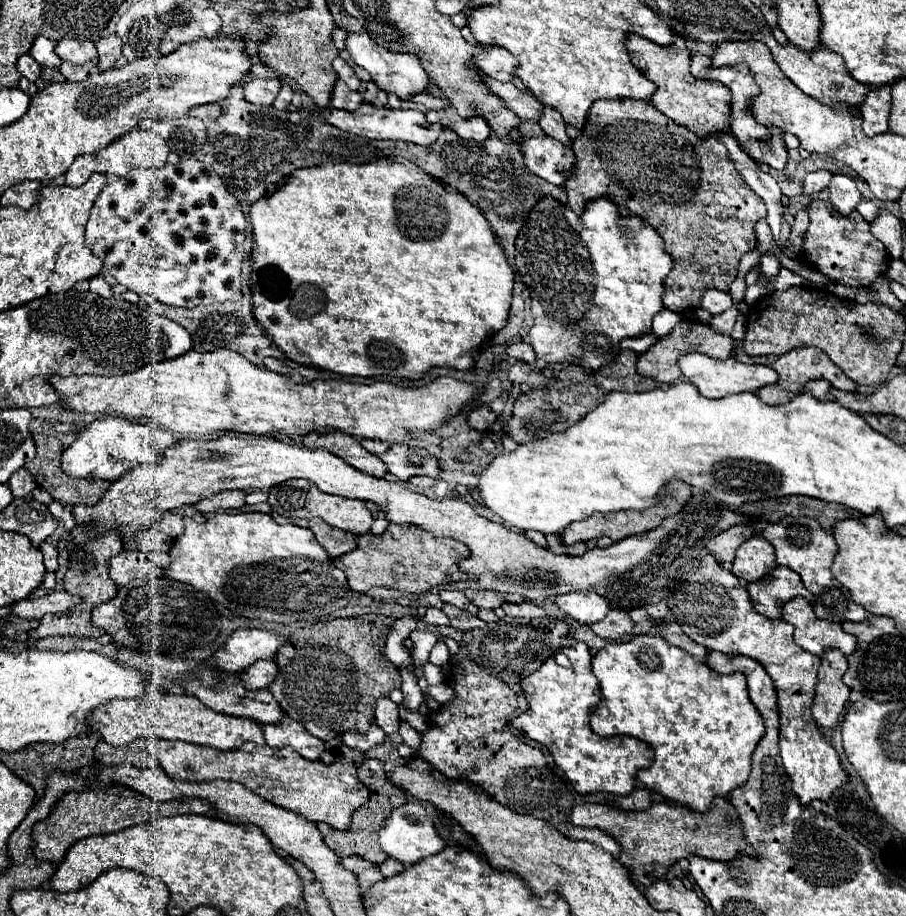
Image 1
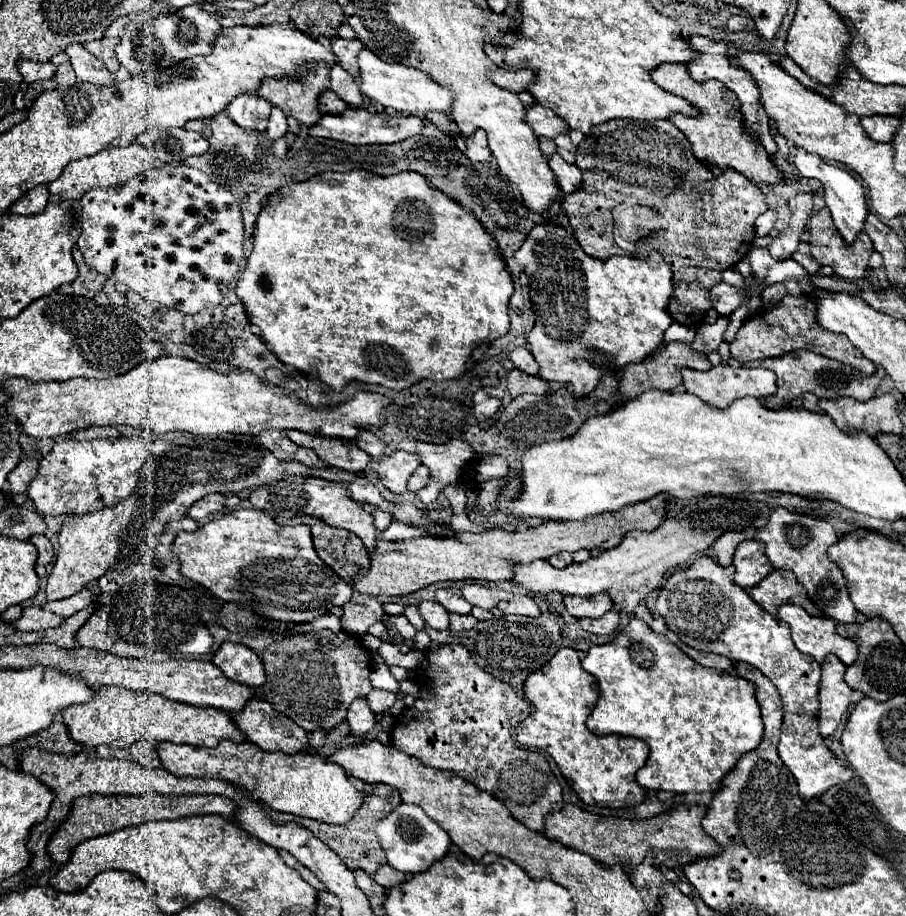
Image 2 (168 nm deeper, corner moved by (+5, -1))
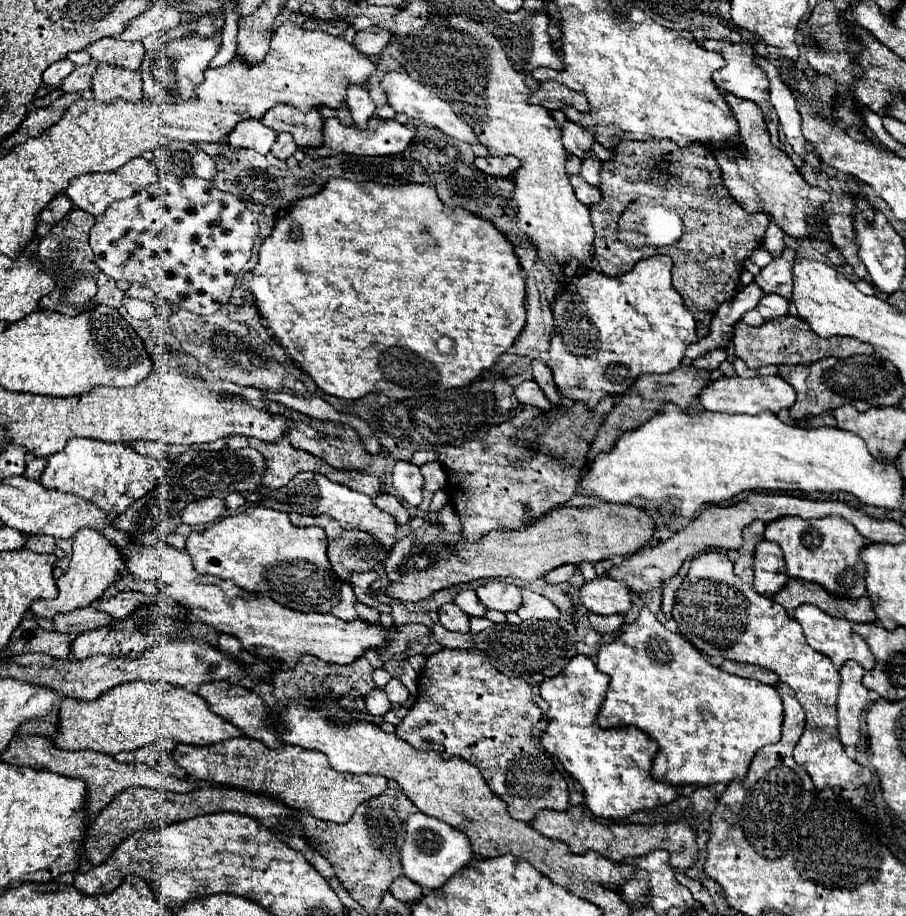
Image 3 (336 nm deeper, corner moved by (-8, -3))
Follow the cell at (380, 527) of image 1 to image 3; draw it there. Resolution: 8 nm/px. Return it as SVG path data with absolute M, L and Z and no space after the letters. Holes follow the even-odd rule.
M391 492L379 494L379 496L375 498L375 506L381 508L381 510L385 510L385 512L389 512L389 514L393 514L399 524L407 524L407 522L409 522L409 512L407 512L407 508L405 508L405 506L401 504L401 500L399 500L395 494L391 494Z

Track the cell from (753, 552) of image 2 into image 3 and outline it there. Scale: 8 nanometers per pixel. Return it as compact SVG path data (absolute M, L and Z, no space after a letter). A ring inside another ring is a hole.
M763 540L755 550L755 590L761 596L773 598L789 580L785 570L785 558L779 544Z

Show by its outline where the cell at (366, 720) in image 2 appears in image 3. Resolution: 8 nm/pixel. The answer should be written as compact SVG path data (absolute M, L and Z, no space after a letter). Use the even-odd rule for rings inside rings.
M373 688L365 696L365 704L367 704L367 712L373 716L383 716L387 710L391 710L391 702L389 698L385 698L385 692L381 688Z

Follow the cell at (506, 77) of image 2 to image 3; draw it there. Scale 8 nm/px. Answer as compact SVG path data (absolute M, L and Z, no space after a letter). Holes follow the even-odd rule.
M551 80L543 82L541 88L529 96L529 102L545 106L547 110L561 110L563 106L573 106L581 114L589 112L589 102L587 102L585 94L573 92L573 90L565 88L563 84L551 82Z

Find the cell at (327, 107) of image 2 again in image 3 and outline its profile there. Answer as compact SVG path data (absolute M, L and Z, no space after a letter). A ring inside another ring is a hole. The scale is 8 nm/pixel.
M323 106L323 108L319 108L319 112L323 114L323 118L337 118L343 126L353 126L353 118L351 118L351 114L349 114L347 108L341 108L341 110L329 110L327 106Z

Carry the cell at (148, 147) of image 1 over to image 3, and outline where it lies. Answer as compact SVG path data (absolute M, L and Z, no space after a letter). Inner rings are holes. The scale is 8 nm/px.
M133 158L131 162L127 162L125 166L121 166L117 172L105 172L105 174L81 174L77 178L71 180L69 188L65 190L65 194L71 198L71 202L93 214L93 216L101 216L111 202L115 200L121 200L121 198L129 198L133 196L135 192L139 192L141 188L145 186L151 186L153 182L157 182L157 168L153 162L145 160L145 158Z

